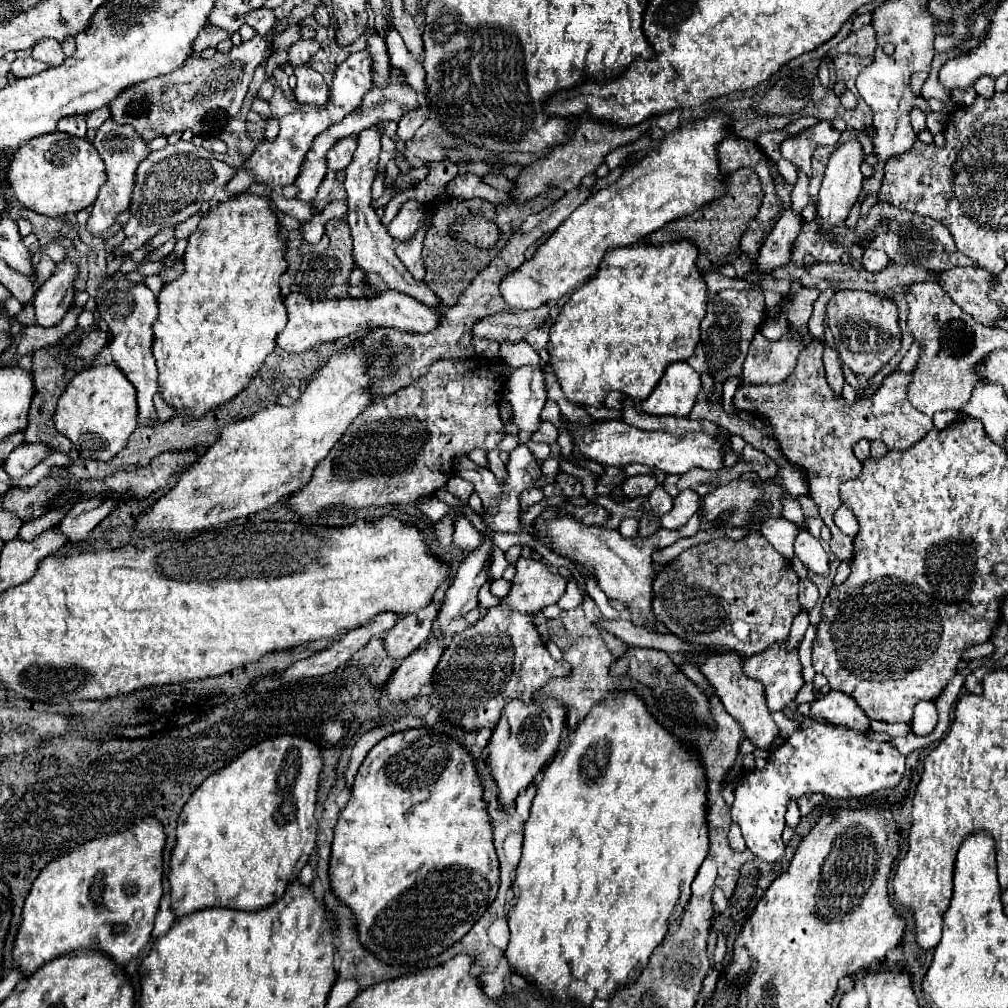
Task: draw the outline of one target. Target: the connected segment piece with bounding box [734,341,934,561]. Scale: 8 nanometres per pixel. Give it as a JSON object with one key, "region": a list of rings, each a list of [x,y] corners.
{"region":[[[812,341],[812,345],[800,353],[794,373],[782,383],[774,387],[742,387],[742,391],[736,391],[734,395],[736,409],[768,421],[774,429],[772,437],[780,443],[782,453],[790,463],[806,471],[810,497],[820,507],[820,517],[832,531],[830,549],[842,561],[852,557],[854,545],[852,537],[838,531],[832,515],[842,505],[840,485],[858,477],[862,471],[860,461],[852,453],[854,443],[860,439],[880,439],[888,450],[906,451],[934,427],[932,419],[914,409],[906,399],[906,383],[910,383],[910,375],[912,373],[894,371],[872,397],[860,397],[854,405],[848,405],[842,397],[836,397],[830,391],[824,377],[822,343]]]}

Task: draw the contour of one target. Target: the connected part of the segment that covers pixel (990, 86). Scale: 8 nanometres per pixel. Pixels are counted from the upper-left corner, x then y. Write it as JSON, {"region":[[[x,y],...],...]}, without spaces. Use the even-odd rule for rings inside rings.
{"region":[[[982,77],[982,79],[978,79],[978,83],[974,83],[974,89],[976,89],[976,93],[978,93],[980,97],[992,99],[992,95],[994,95],[994,79]]]}

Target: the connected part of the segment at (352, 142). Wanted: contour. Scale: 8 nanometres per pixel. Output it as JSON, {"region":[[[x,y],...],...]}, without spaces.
{"region":[[[350,135],[342,141],[338,141],[326,155],[326,161],[328,161],[328,169],[332,169],[334,173],[340,173],[348,167],[350,159],[352,159],[352,153],[356,149],[356,135]]]}

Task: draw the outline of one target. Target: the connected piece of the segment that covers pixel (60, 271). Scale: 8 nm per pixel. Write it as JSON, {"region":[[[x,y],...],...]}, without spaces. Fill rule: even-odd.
{"region":[[[62,261],[56,265],[52,277],[40,287],[34,297],[34,315],[40,327],[54,327],[70,309],[74,297],[72,281],[76,279],[76,273],[74,263]]]}

